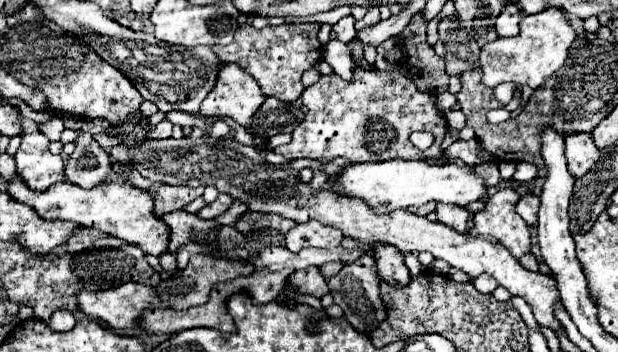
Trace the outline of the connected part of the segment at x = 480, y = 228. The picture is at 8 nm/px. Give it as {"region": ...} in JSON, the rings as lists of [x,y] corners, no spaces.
{"region":[[[500,189],[490,195],[484,209],[474,213],[470,235],[490,235],[500,241],[514,257],[530,253],[530,231],[526,221],[514,211],[520,195],[514,189]]]}

